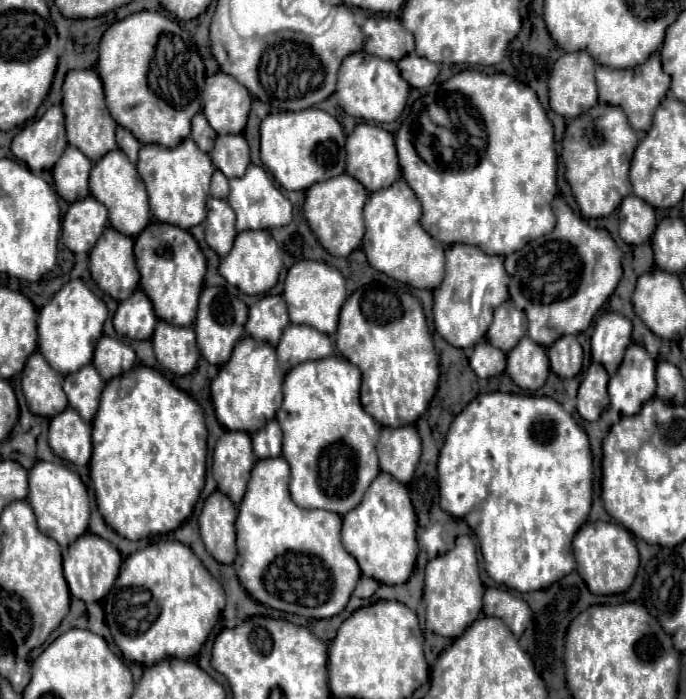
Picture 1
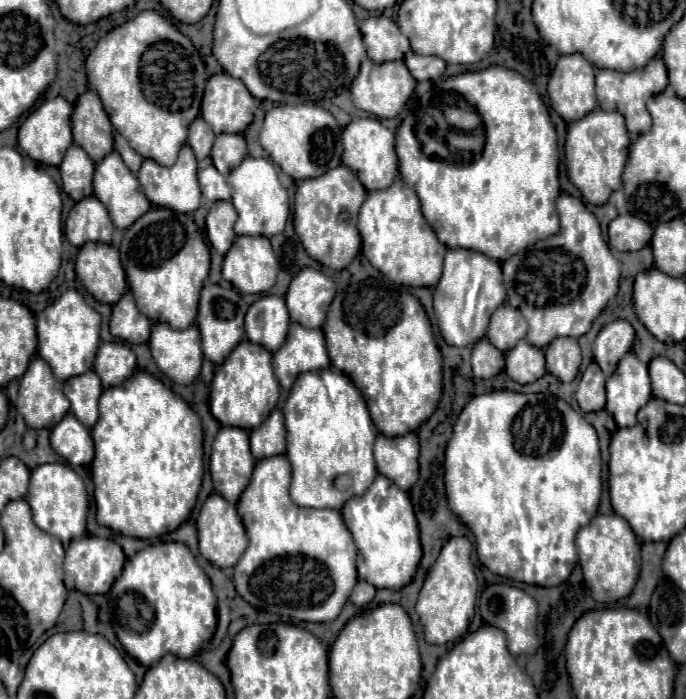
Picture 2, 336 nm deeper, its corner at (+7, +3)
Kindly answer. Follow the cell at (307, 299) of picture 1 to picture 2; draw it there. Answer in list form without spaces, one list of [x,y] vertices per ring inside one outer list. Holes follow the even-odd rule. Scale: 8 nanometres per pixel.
[[[302,268],[288,286],[286,306],[292,322],[322,328],[326,310],[336,294],[334,280],[314,268]]]

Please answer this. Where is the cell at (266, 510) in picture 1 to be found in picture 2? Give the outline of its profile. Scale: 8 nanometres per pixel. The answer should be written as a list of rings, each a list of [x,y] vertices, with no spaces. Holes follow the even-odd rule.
[[[284,454],[262,458],[256,462],[252,482],[248,484],[248,490],[244,490],[244,494],[240,496],[240,502],[236,504],[250,540],[240,562],[234,566],[236,592],[254,608],[264,608],[268,612],[278,614],[290,612],[292,620],[300,622],[336,620],[342,606],[348,600],[348,594],[352,592],[352,586],[356,586],[358,582],[356,546],[338,510],[302,508],[292,502],[288,488],[290,488],[290,462]]]

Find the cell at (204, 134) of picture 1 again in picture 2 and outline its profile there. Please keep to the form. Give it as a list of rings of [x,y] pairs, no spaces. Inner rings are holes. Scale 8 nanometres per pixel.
[[[198,116],[198,118],[192,122],[190,130],[188,130],[188,144],[192,146],[192,150],[194,150],[194,154],[196,154],[198,160],[210,156],[212,142],[214,142],[214,132],[212,132],[212,128],[204,122],[202,116]]]

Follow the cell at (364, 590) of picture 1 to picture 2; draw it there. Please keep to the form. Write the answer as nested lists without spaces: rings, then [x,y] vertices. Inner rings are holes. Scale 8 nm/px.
[[[360,580],[360,582],[354,586],[352,594],[350,594],[350,602],[354,602],[356,606],[364,606],[364,604],[368,604],[368,602],[374,598],[374,594],[376,594],[376,588],[374,588],[372,584]]]

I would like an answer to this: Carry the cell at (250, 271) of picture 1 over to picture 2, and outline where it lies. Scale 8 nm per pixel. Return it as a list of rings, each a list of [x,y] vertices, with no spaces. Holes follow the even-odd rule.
[[[238,236],[224,256],[222,276],[242,294],[268,292],[278,274],[278,260],[264,236]]]

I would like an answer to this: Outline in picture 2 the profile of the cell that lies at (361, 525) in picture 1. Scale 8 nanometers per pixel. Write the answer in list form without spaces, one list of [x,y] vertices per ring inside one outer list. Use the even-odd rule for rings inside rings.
[[[378,474],[364,496],[346,502],[346,506],[342,508],[342,518],[358,548],[356,568],[360,580],[372,582],[372,586],[376,588],[390,590],[400,590],[412,580],[422,558],[422,548],[418,540],[418,522],[414,518],[414,508],[404,490]]]

